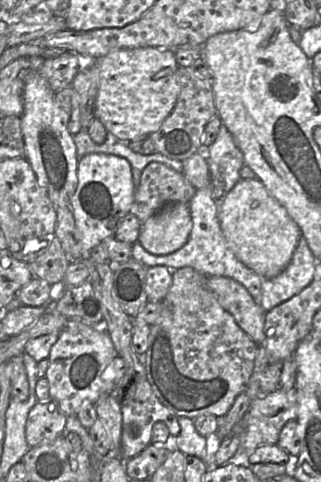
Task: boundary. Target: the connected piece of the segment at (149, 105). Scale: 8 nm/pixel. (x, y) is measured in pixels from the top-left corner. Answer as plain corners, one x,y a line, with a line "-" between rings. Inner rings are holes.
155,47
125,48
109,52
97,59
83,59
95,62
99,71
99,87
96,99
96,115
106,128
120,141
129,143
148,137
157,131
163,121
173,111
180,93
178,82
178,64
174,56
175,49

